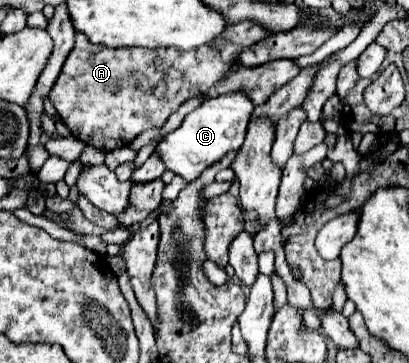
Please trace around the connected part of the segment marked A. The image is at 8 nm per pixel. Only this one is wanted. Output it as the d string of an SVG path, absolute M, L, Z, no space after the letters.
M242 22L228 26L228 32L224 32L220 40L214 40L212 44L206 44L196 52L176 52L176 48L106 48L104 44L92 44L82 32L76 32L76 44L50 90L50 100L72 136L98 150L102 148L104 152L110 152L130 144L140 132L154 126L162 126L184 100L210 90L232 66L238 54L250 44L262 40L264 36L268 36L268 32L264 32L264 28L260 28L258 24Z

